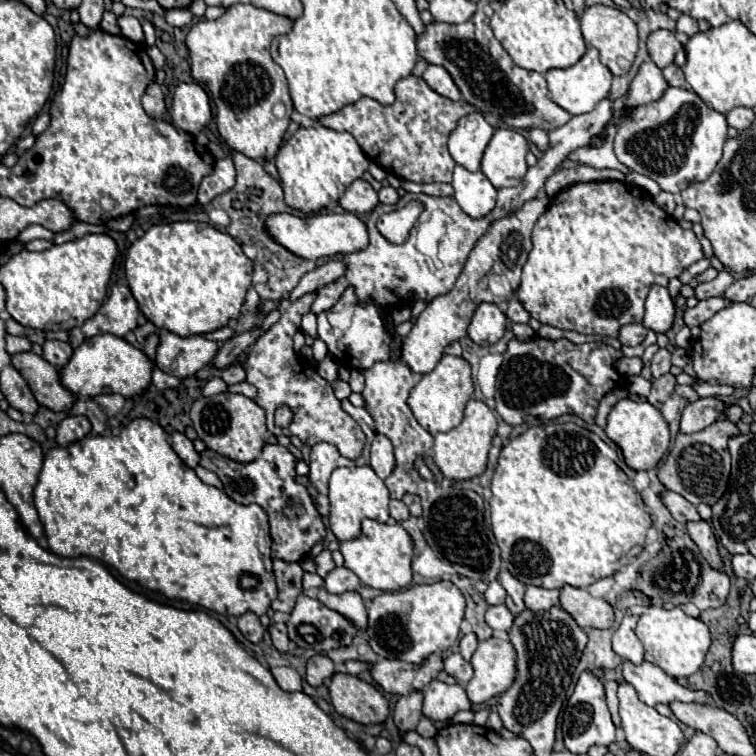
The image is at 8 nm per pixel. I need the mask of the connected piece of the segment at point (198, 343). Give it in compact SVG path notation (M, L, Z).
M166 333L160 337L156 349L156 365L178 379L194 375L204 365L216 357L218 345L202 335L180 337L176 333Z

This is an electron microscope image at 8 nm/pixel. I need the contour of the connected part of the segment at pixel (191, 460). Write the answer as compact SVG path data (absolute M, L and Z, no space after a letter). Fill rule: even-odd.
M178 431L172 433L172 449L178 453L178 457L180 457L188 467L194 469L194 467L198 465L200 455L196 453L192 441L190 441L184 433L178 433Z

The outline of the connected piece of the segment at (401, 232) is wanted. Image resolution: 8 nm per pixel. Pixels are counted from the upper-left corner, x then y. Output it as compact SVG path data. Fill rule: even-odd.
M410 201L408 205L400 207L392 213L380 215L380 219L376 221L376 227L382 233L382 237L386 237L388 241L404 243L408 239L408 233L414 227L414 223L418 221L422 209L424 209L424 205L420 205L420 201Z

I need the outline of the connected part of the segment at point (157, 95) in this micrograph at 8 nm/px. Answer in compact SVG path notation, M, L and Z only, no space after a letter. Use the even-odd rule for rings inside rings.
M152 83L144 97L142 97L142 105L144 105L144 111L154 117L154 119L162 119L162 115L166 113L166 103L164 103L164 93L160 89L158 83Z

